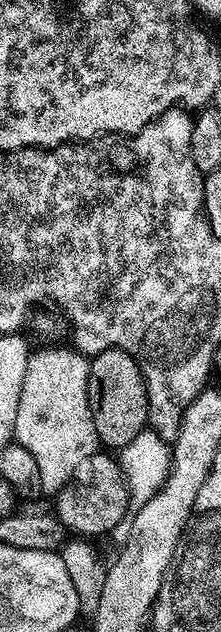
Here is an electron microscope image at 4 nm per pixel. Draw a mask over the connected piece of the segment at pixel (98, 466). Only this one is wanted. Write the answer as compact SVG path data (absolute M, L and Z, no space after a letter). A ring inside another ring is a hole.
M99 451L84 459L84 463L76 467L72 479L56 495L55 501L58 502L55 503L53 512L63 530L70 532L71 529L79 538L102 537L105 533L112 532L122 520L123 524L131 512L130 489L126 486L121 464L109 456L113 457L109 452Z

